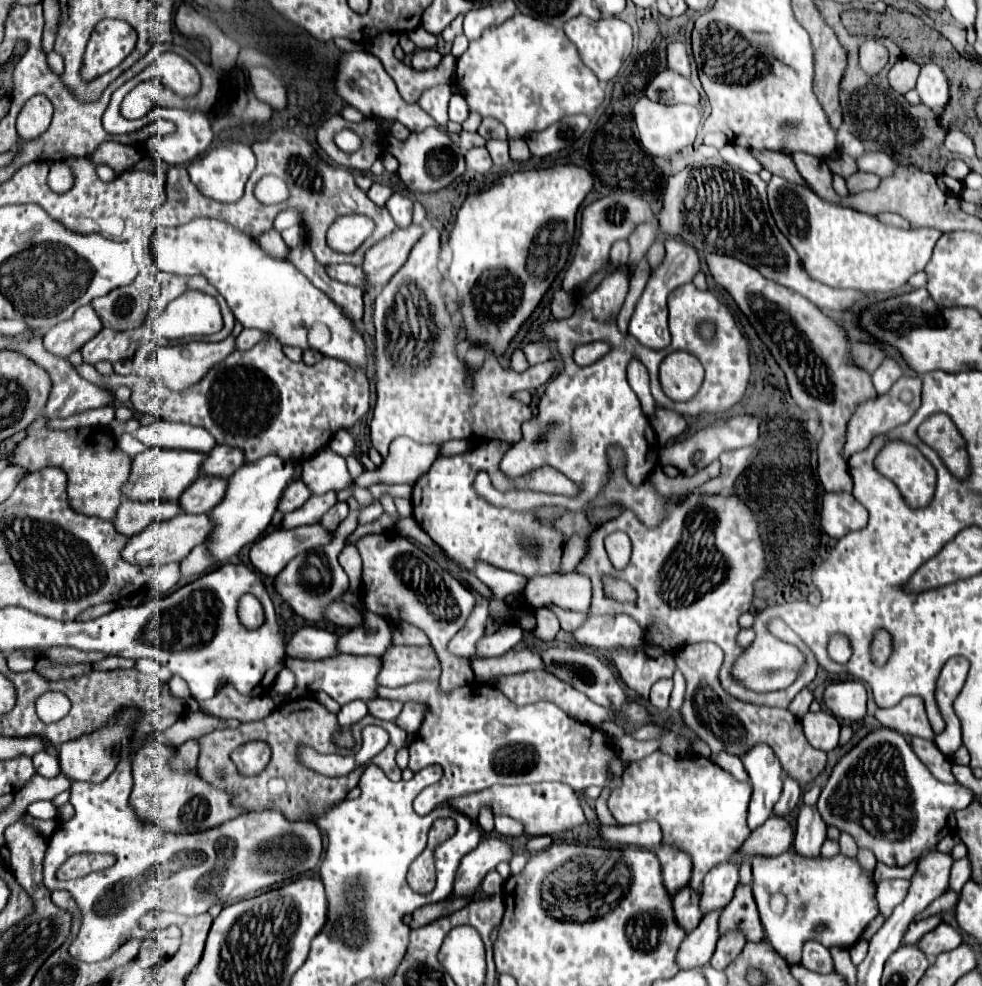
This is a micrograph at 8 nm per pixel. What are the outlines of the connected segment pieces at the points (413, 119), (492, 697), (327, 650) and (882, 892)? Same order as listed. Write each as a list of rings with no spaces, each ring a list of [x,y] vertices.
[[[351,51],[343,53],[339,59],[339,73],[335,79],[335,89],[337,93],[355,109],[359,109],[363,115],[371,117],[381,117],[381,119],[395,119],[403,123],[409,131],[423,131],[427,127],[437,127],[437,123],[419,107],[419,105],[409,105],[401,99],[393,79],[387,75],[379,59],[367,51]]]
[[[439,681],[435,683],[409,683],[407,687],[379,687],[379,697],[397,699],[401,703],[413,701],[419,705],[425,705],[425,719],[415,735],[413,743],[409,745],[409,769],[415,773],[427,765],[441,765],[443,777],[439,783],[425,787],[421,795],[415,799],[413,807],[419,815],[427,815],[435,807],[443,805],[445,801],[469,795],[475,791],[483,791],[491,785],[523,785],[523,783],[543,783],[543,781],[559,781],[571,785],[577,793],[585,787],[599,785],[605,787],[609,783],[607,777],[607,765],[615,757],[609,739],[603,735],[601,729],[585,725],[573,717],[569,717],[565,711],[561,711],[553,703],[533,703],[527,707],[519,707],[511,703],[501,691],[469,683],[467,687],[459,687],[453,691],[443,691],[439,687]]]
[[[301,627],[285,641],[287,655],[299,659],[323,659],[337,655],[337,635],[319,627]]]
[[[893,879],[893,881],[883,881],[877,885],[877,899],[879,899],[879,909],[885,917],[891,915],[895,905],[899,905],[905,895],[907,895],[909,883],[905,879]]]

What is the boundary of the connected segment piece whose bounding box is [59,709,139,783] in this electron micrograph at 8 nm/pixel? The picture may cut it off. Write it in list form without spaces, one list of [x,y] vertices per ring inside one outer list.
[[[127,709],[119,715],[119,719],[109,725],[109,727],[103,727],[91,735],[83,735],[75,741],[67,741],[59,747],[59,765],[63,769],[63,775],[71,781],[87,781],[87,783],[101,783],[105,781],[111,771],[115,769],[117,765],[117,759],[113,757],[113,749],[119,745],[119,743],[125,743],[131,735],[135,735],[131,723],[137,721],[139,717],[139,711],[135,709]]]

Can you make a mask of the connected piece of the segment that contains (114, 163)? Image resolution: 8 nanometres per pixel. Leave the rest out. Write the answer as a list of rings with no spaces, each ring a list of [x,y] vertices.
[[[115,141],[101,143],[99,151],[94,154],[95,159],[103,159],[101,163],[107,163],[117,173],[123,173],[127,167],[133,167],[141,159],[141,153],[135,147],[121,145]]]

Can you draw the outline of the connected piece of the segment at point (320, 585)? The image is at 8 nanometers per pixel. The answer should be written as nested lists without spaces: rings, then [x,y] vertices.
[[[359,507],[357,511],[351,511],[349,517],[345,521],[339,523],[339,527],[333,531],[335,539],[323,547],[313,547],[311,551],[303,551],[303,555],[297,555],[295,559],[291,559],[291,563],[273,579],[273,587],[275,591],[281,595],[281,599],[285,603],[289,603],[293,607],[293,611],[307,619],[307,621],[323,621],[323,607],[327,607],[327,603],[341,599],[347,591],[349,591],[349,577],[343,571],[343,567],[337,561],[337,555],[341,553],[341,549],[347,543],[347,537],[355,531],[357,527],[357,515],[363,507]]]

